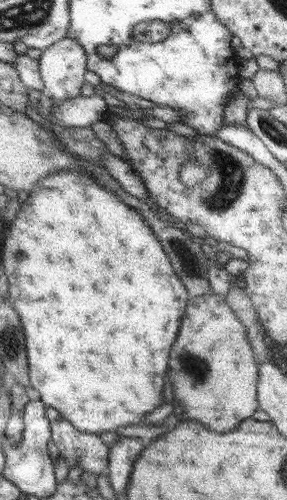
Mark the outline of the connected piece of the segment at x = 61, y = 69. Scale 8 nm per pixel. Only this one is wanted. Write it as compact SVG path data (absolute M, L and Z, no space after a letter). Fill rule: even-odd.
M58 40L43 50L37 61L48 97L61 101L80 95L88 69L86 51L77 40Z

